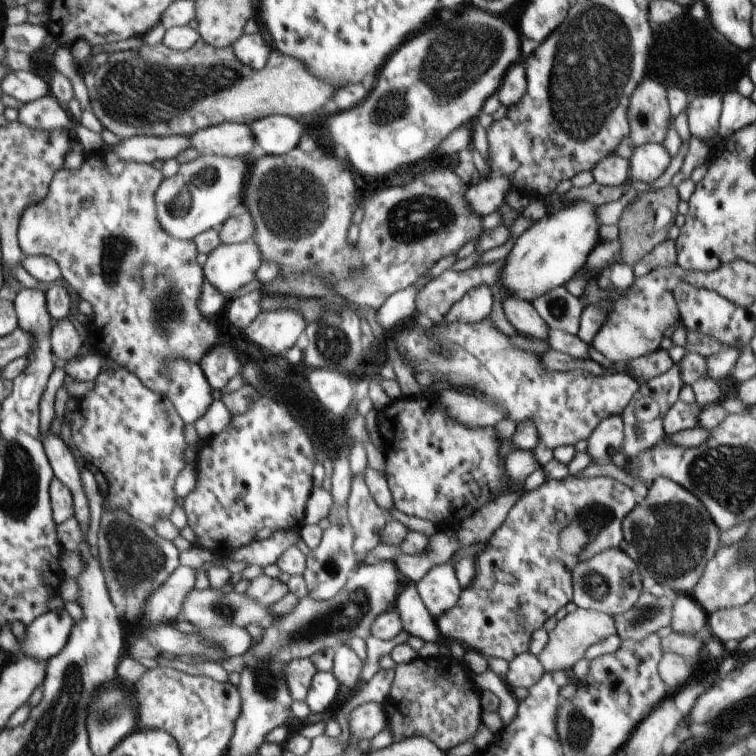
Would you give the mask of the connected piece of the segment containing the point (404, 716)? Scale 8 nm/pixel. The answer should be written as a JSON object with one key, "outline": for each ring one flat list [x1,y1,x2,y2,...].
{"outline":[[450,655,437,657,420,657,404,664,397,664,395,677,391,685,388,701,382,704,388,718,387,727,391,730,394,743,403,738,425,737,441,751,448,752,454,746,473,740,478,726,482,721,482,707,480,704,480,690,469,677,468,664]]}

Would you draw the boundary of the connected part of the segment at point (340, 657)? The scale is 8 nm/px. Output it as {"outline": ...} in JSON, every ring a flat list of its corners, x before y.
{"outline":[[348,644,339,646,335,650,332,674,353,692,361,687,363,675,363,660,352,650]]}

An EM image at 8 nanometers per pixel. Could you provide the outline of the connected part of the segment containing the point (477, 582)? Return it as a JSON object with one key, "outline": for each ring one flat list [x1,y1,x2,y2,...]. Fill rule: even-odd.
{"outline":[[568,476,562,480,546,479,539,487,524,492,520,499,515,502,515,505,510,509,504,522,494,531,494,534,487,540,484,550,478,552,475,555,475,575,469,582,466,588,461,590,457,605,450,610,447,610,442,616,436,619,436,624,439,633,450,640,456,640,462,643,466,648,473,649,480,652,484,657,494,656,494,658,504,658,510,662,515,656,522,653,528,653,528,646,530,646,530,640,532,640,532,634,538,628,544,627,544,623,548,618,554,616,562,606,566,606,568,602,573,600,573,570,572,564,558,564,558,557,560,557,560,551,568,552,568,554,574,554,578,556,578,560,581,562,590,560,594,555,607,551,608,549,620,549,620,543,623,539,623,520,627,517,627,514,636,506,638,501,636,493,621,482,618,482,612,477,572,477]]}

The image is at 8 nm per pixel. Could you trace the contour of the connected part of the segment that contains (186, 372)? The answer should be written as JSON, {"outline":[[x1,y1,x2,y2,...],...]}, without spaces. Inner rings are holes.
{"outline":[[184,359,169,363,169,377,171,381,165,396,173,402,185,424,194,424,214,402,213,388,201,366]]}

